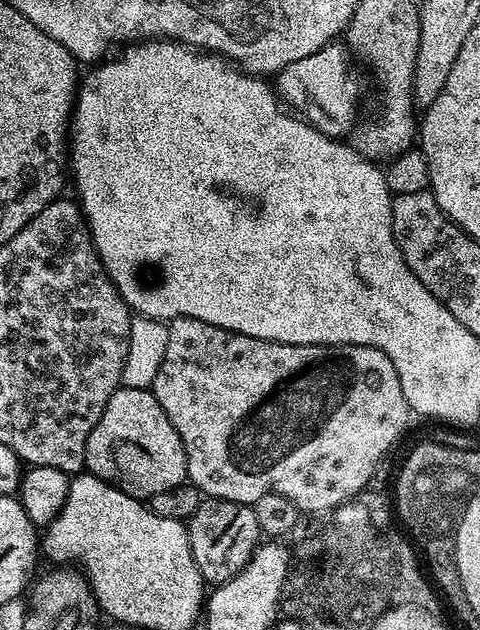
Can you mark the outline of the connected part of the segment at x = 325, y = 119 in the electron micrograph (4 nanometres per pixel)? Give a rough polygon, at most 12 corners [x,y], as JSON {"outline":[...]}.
{"outline":[[344,43],[275,76],[282,101],[334,138],[359,120],[361,80]]}

